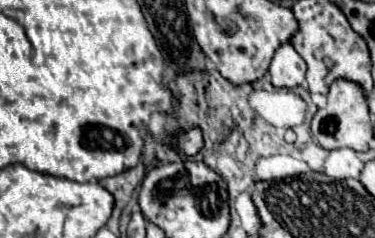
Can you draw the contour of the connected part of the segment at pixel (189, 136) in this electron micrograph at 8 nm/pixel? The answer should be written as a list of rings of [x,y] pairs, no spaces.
[[[193,128],[193,130],[189,130],[185,136],[179,136],[177,142],[175,142],[175,146],[181,150],[181,154],[185,154],[185,156],[195,156],[195,154],[201,150],[201,146],[203,146],[201,130],[199,130],[199,128]]]

